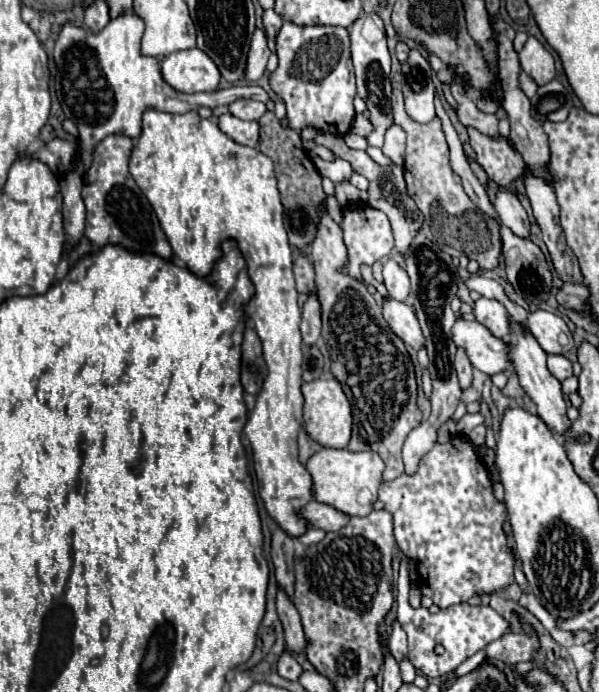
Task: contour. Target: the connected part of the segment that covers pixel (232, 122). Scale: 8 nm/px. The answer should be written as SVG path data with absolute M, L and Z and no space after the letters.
M222 114L218 118L218 128L234 142L244 144L244 146L258 146L258 122L248 122L248 120L240 120L232 114Z

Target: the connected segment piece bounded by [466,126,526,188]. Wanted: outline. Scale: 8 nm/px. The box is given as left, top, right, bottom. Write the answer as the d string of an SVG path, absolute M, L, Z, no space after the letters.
M470 126L466 130L470 146L476 152L476 162L498 188L510 188L510 184L526 172L522 156L508 144L506 138L486 136Z

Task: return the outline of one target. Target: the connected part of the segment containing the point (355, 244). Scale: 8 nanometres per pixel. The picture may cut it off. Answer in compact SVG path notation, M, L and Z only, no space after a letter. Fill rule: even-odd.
M348 208L342 220L344 230L344 244L348 248L348 266L344 268L346 274L360 278L360 266L372 266L376 260L390 256L394 248L394 236L388 218L372 208Z

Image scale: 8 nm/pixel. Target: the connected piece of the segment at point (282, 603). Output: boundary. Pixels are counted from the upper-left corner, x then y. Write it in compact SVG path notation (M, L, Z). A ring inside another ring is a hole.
M278 588L276 608L278 608L280 622L282 622L282 626L284 626L288 650L290 650L290 652L304 652L304 650L306 650L306 638L304 638L304 632L302 632L302 624L300 624L298 610L294 608L292 600L288 598L288 594L286 594L282 588Z

